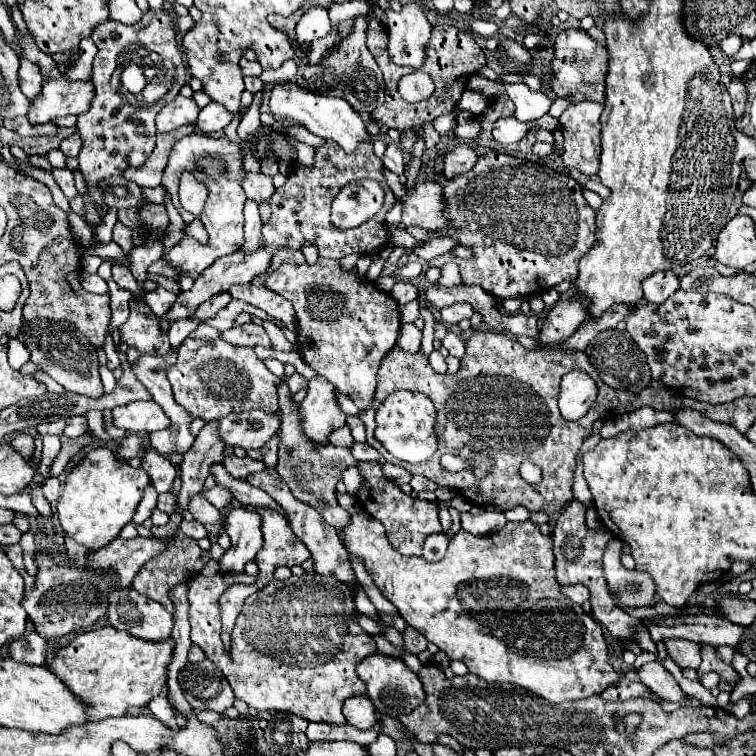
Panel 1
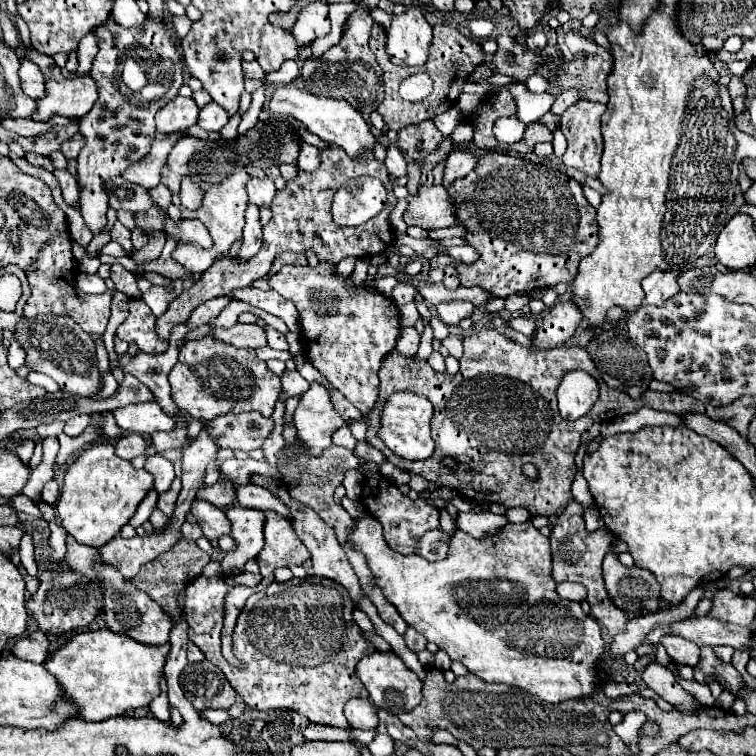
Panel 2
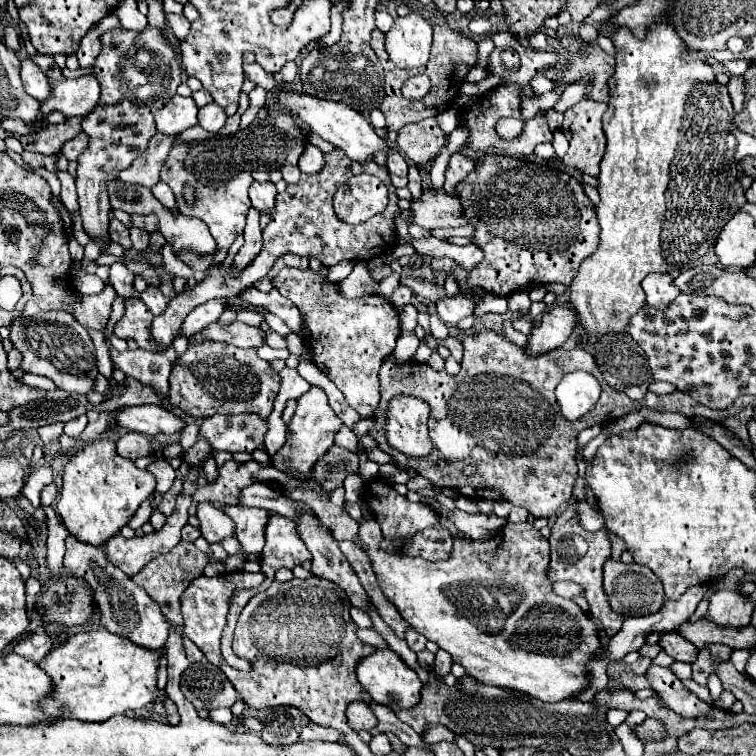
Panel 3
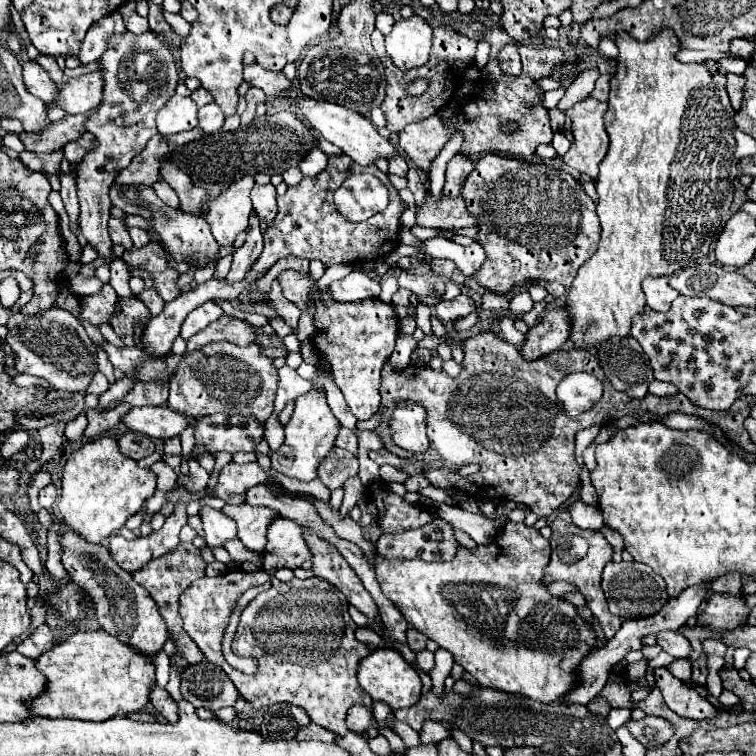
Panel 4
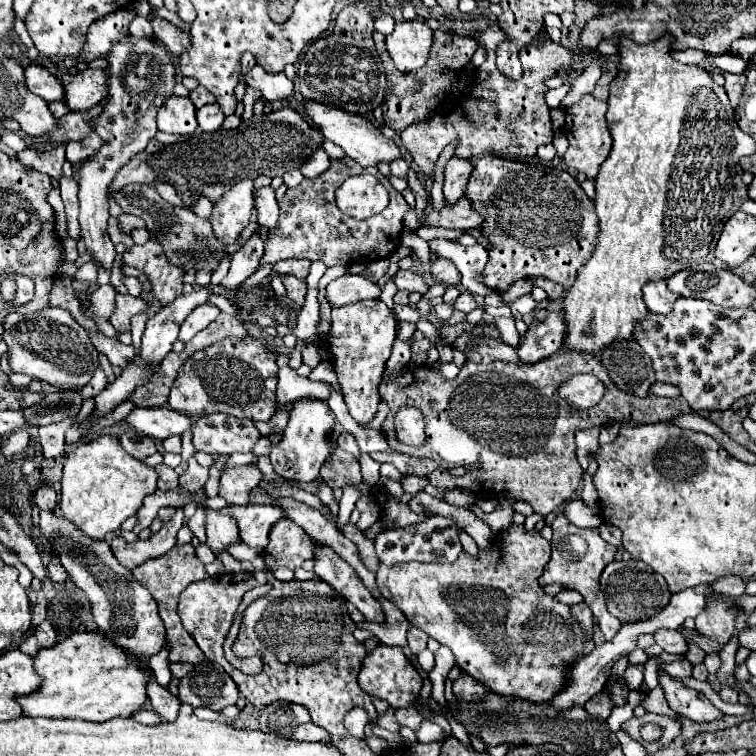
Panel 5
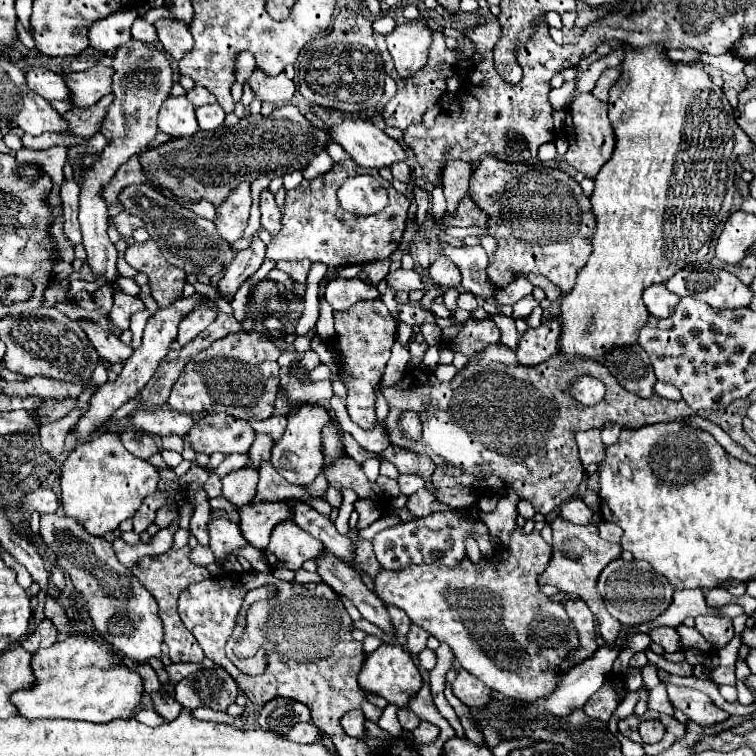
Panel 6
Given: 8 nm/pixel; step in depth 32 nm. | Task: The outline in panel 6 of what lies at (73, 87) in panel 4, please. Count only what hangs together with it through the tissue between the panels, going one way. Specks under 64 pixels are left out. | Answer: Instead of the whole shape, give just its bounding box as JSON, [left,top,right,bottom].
[66,66,112,106]

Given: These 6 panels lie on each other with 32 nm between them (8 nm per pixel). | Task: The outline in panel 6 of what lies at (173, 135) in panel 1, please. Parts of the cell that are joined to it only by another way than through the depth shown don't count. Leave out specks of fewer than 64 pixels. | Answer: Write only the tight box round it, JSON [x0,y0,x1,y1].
[102,156,146,216]

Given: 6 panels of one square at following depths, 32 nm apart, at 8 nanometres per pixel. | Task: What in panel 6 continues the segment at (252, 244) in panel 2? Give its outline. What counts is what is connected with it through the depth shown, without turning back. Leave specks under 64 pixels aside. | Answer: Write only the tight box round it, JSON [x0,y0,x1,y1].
[216,240,266,302]

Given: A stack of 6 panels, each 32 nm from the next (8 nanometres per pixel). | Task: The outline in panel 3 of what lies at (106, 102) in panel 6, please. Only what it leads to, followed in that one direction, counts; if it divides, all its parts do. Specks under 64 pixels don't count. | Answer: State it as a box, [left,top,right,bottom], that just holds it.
[16,116,82,154]

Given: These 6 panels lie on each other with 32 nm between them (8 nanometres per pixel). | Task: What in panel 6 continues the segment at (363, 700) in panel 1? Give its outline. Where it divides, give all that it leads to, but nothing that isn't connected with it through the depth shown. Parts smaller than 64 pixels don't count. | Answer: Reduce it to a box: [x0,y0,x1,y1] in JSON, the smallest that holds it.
[342,710,364,738]

